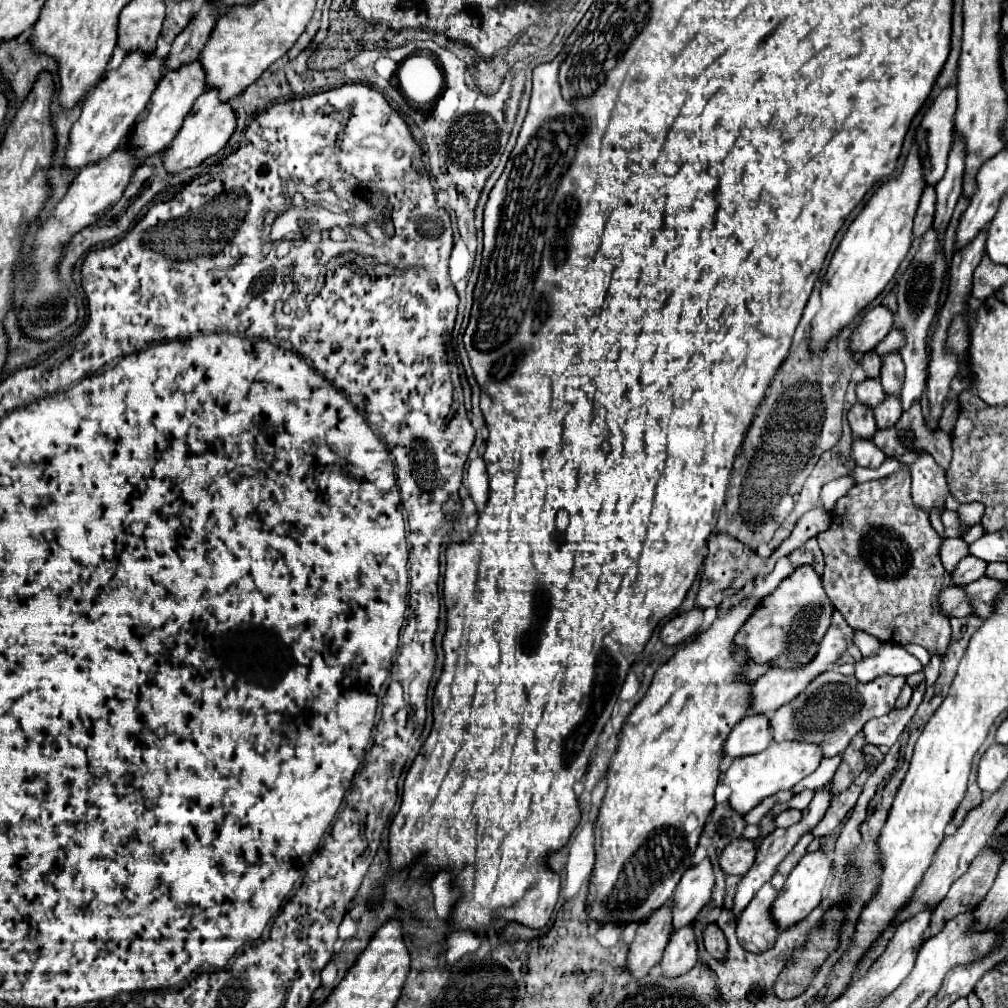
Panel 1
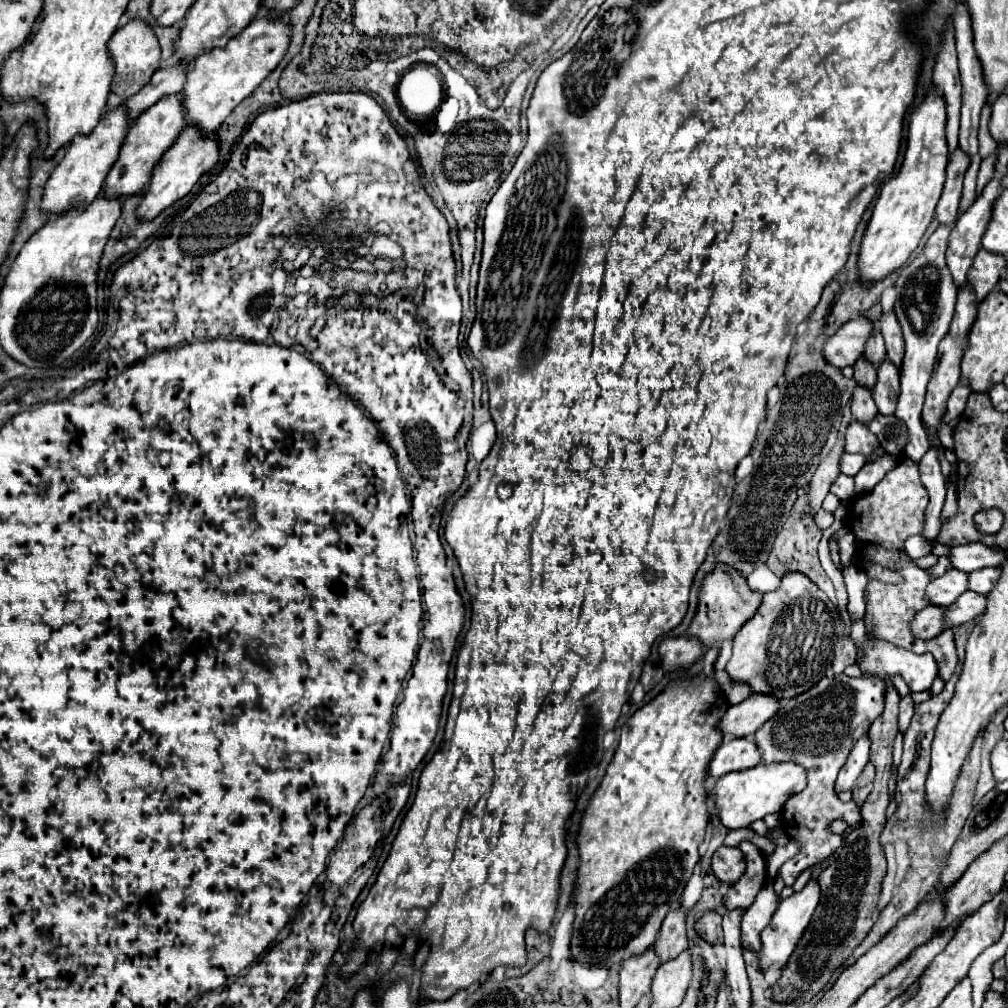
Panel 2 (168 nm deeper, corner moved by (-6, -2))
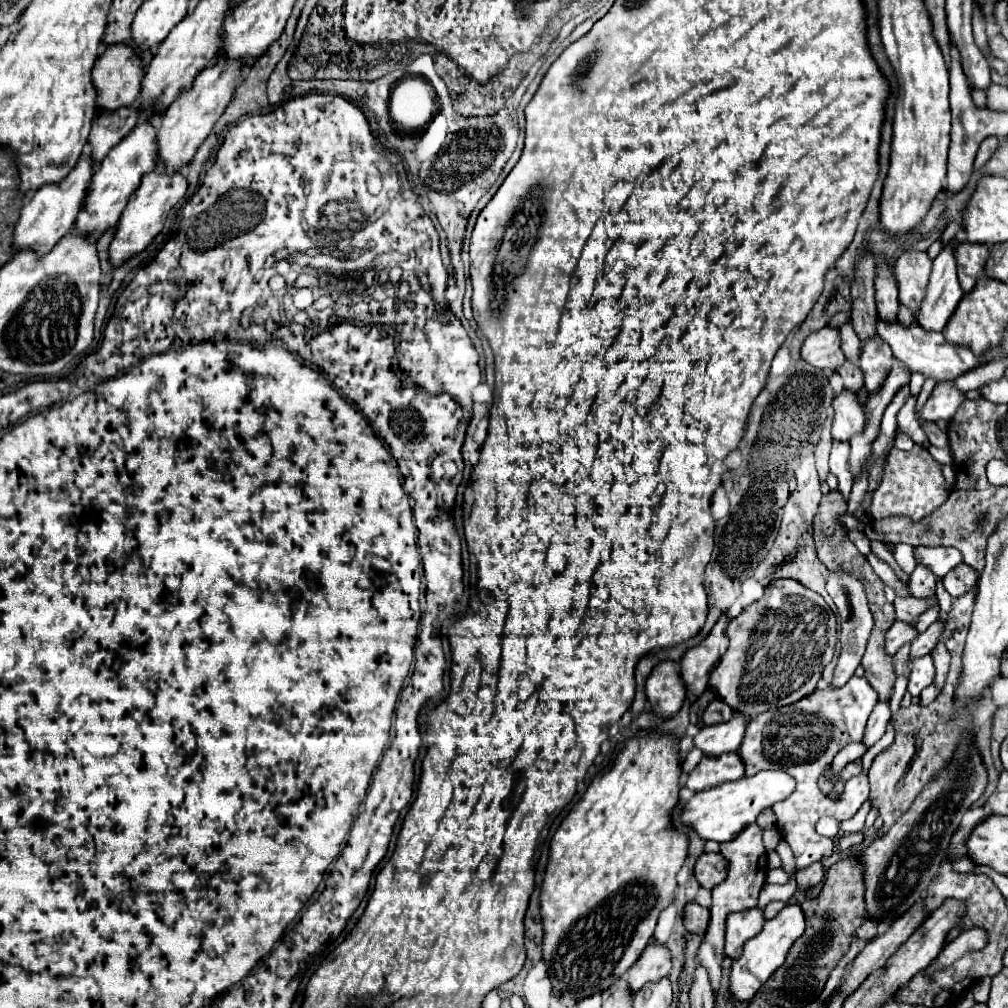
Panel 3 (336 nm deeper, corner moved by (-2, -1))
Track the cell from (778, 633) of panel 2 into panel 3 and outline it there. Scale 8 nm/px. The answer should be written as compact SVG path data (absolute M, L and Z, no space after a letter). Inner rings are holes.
M780 579L780 581L772 581L766 587L766 593L760 601L748 605L736 619L728 623L726 635L730 639L730 647L720 659L718 667L710 673L708 687L720 701L730 705L734 711L754 719L764 711L792 705L808 697L816 689L822 669L834 657L836 617L828 607L828 603L818 593L804 589L804 585L800 585L798 581Z

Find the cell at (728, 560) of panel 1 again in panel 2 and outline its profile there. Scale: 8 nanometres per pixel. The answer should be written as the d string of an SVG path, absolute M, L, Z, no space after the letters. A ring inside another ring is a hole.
M714 566L714 570L708 572L702 580L700 596L698 596L698 610L688 628L688 636L698 636L704 646L716 644L720 648L722 640L734 638L734 634L742 628L742 624L748 618L752 618L752 614L758 610L758 606L762 602L762 596L764 594L754 592L748 586L746 586L746 594L740 594L732 572L724 570L722 566Z

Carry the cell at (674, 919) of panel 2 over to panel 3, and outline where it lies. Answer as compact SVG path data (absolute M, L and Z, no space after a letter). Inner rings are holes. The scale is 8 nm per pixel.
M650 941L650 945L640 955L640 961L636 961L636 965L626 973L628 989L632 993L636 993L646 983L660 981L662 977L666 977L670 973L670 967L672 967L670 951L662 945L656 945L654 941Z

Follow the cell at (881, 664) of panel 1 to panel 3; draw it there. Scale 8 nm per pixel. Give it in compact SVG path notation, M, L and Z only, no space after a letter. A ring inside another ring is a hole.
M930 655L918 657L912 661L912 673L910 673L910 683L908 683L908 691L912 697L918 697L922 693L922 689L926 689L928 685L932 685L934 681L934 663Z

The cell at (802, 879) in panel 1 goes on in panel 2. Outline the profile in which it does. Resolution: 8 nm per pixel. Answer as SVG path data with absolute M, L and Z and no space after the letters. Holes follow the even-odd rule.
M808 880L806 886L800 892L794 892L790 898L780 900L770 924L760 934L762 944L764 944L762 950L760 950L760 968L762 970L770 968L776 962L784 964L790 958L790 954L794 952L800 936L804 934L804 930L806 930L806 926L808 926L816 906L818 906L818 902L820 902L820 884L818 884L818 880Z

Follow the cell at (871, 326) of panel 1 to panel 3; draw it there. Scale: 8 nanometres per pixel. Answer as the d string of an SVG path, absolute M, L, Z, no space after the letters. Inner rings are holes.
M824 327L820 331L814 331L802 345L800 357L818 369L836 371L844 361L844 353L840 349L840 335L838 329Z

